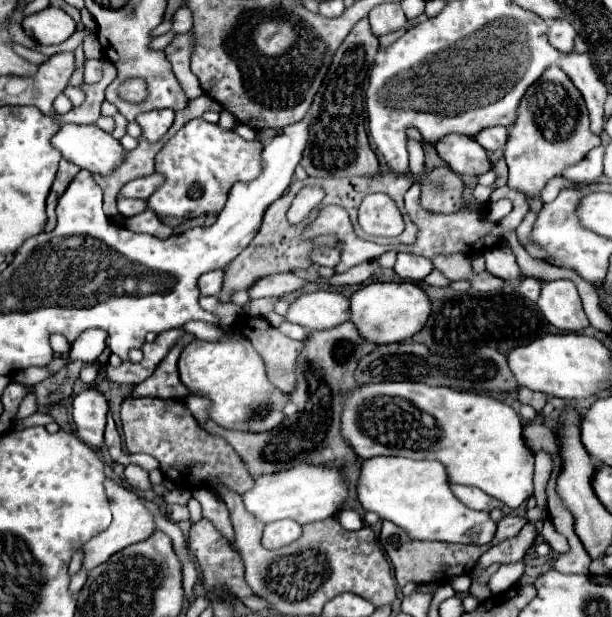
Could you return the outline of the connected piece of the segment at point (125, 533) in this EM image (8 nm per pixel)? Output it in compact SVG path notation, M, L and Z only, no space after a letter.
M106 478L104 480L104 488L106 488L106 496L108 496L108 502L110 502L110 510L112 510L112 524L96 534L92 540L88 540L82 550L84 550L84 568L86 570L92 570L96 568L98 564L106 562L112 554L120 552L122 548L134 544L134 542L142 542L146 538L150 538L156 530L156 524L154 524L154 514L144 506L144 500L134 492L134 490L128 490L124 486L120 486L118 482L114 482L112 478Z

